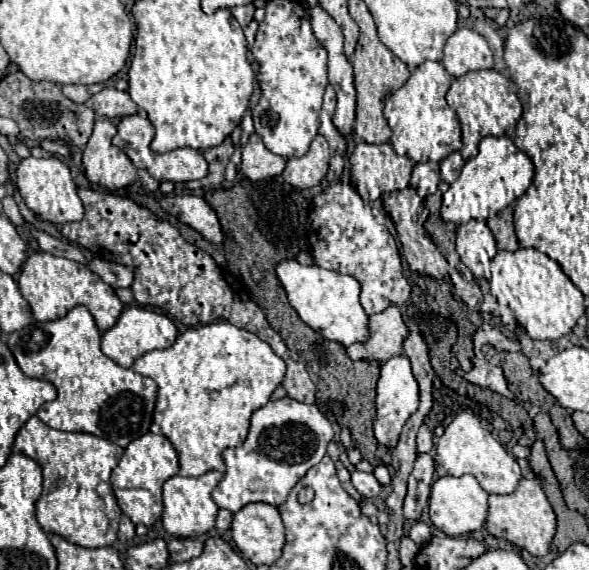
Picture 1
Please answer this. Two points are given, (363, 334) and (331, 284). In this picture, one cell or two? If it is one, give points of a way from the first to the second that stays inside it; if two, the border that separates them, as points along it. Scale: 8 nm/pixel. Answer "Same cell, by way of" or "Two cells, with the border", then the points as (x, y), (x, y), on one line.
Same cell, by way of (359, 324), (346, 311)

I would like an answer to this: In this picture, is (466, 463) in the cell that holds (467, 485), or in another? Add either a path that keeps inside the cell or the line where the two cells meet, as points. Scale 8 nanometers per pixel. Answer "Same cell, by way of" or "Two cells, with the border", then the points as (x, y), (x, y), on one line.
Two cells, with the border (443, 473), (453, 477), (462, 477), (466, 474), (473, 475), (479, 482), (479, 485), (489, 494)

